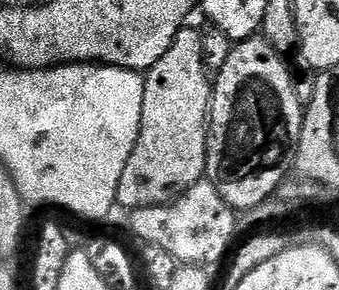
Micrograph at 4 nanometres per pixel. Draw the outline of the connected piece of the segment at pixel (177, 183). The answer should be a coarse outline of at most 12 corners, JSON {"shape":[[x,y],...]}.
{"shape":[[200,31],[144,75],[116,202],[173,203],[205,178],[212,106]]}

